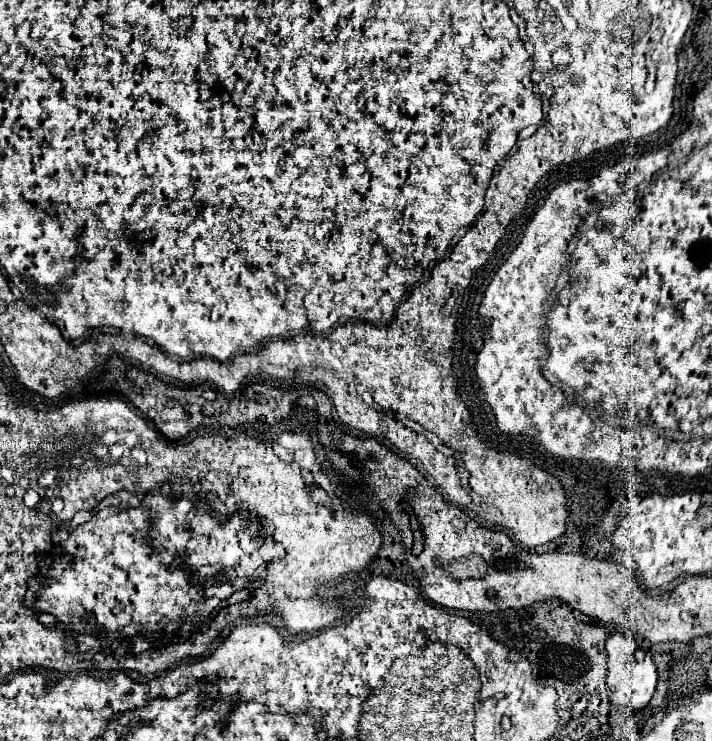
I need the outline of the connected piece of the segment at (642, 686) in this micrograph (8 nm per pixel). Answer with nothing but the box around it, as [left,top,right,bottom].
[606,632,656,710]

